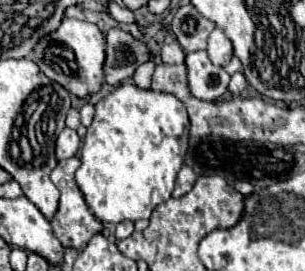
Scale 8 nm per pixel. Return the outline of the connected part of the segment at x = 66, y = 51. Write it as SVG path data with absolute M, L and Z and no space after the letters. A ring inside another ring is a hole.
M64 17L60 27L48 35L44 35L36 47L32 61L40 67L40 71L60 83L64 89L68 89L76 97L86 97L90 93L100 91L104 83L104 35L94 23L80 21L80 19L70 19Z

